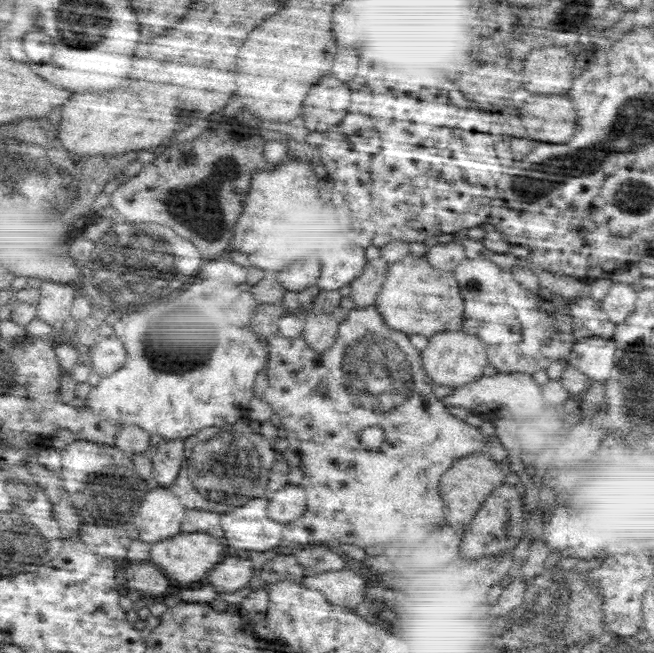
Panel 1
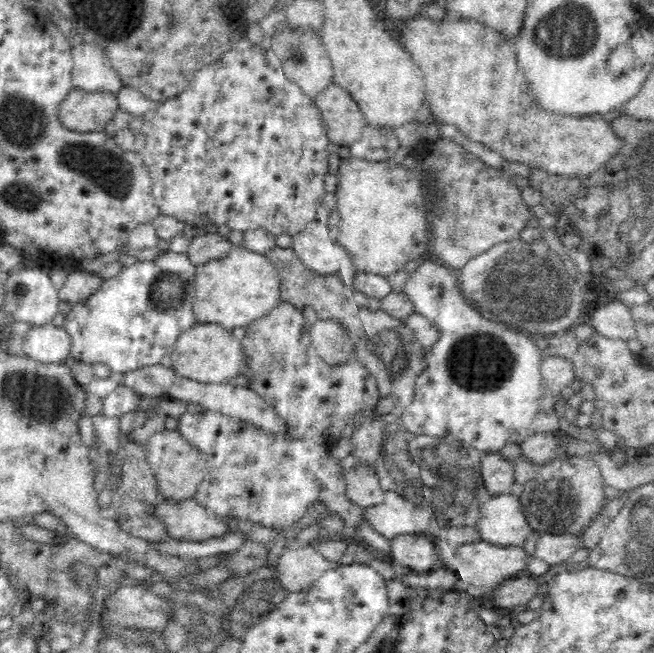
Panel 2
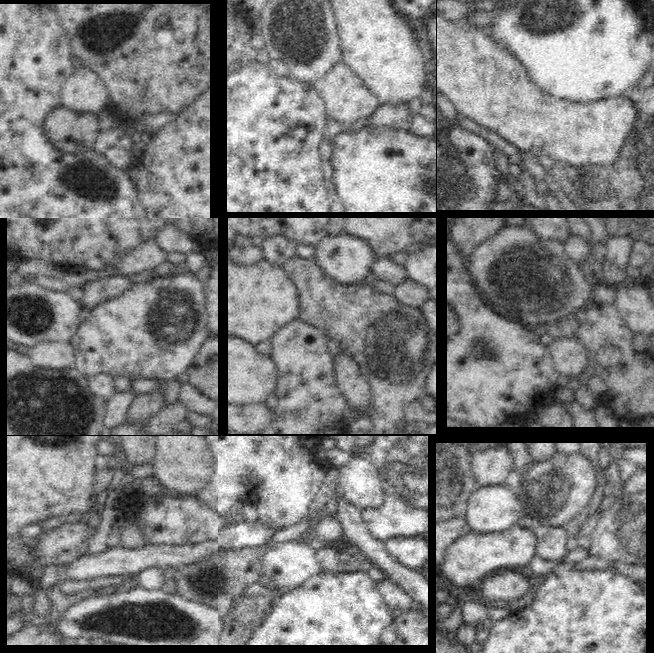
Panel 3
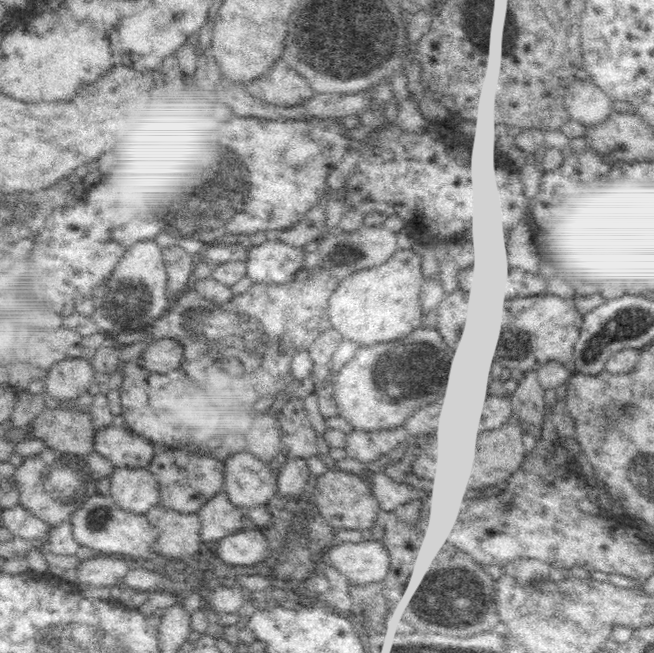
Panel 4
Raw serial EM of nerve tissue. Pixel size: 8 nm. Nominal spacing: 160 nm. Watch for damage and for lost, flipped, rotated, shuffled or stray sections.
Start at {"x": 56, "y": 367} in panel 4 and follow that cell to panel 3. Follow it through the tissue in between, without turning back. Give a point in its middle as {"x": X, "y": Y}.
{"x": 568, "y": 358}

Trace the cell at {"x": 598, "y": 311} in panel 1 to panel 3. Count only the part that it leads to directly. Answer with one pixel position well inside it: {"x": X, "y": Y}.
{"x": 108, "y": 288}

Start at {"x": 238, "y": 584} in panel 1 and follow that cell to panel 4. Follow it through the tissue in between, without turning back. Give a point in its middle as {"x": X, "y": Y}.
{"x": 249, "y": 546}

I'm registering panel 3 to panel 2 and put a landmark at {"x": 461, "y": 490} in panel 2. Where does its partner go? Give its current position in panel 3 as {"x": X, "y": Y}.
{"x": 448, "y": 485}

